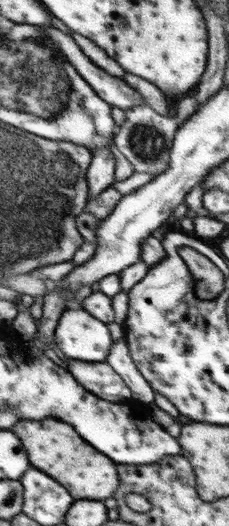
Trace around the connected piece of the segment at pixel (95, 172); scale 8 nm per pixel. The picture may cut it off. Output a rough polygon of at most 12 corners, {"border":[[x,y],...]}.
{"border":[[108,147],[93,151],[90,199],[115,183],[115,155]]}

